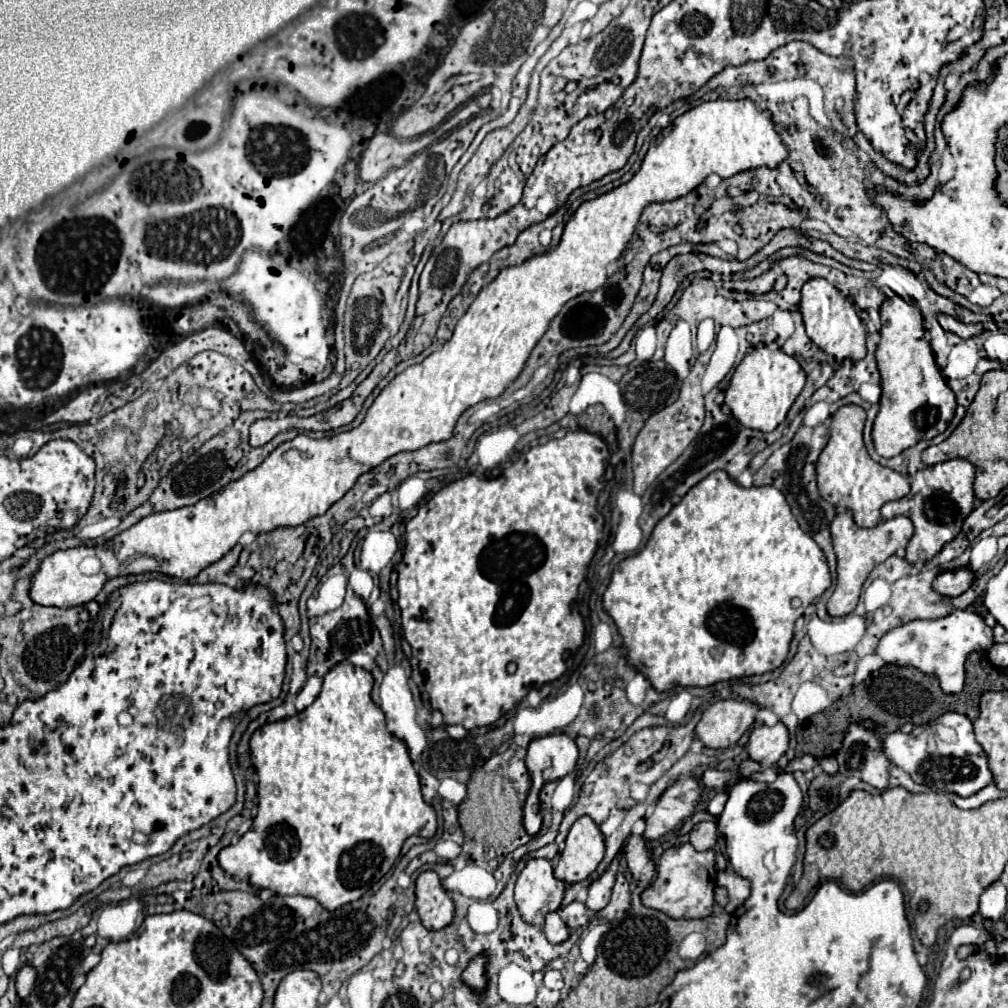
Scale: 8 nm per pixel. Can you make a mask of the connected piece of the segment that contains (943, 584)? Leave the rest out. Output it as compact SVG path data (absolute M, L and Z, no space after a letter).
M962 567L962 569L938 573L938 577L932 583L932 589L946 597L958 597L972 585L972 581L974 581L974 573Z

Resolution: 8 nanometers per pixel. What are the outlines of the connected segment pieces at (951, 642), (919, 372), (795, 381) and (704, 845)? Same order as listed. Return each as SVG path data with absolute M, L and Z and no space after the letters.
M964 609L964 611L952 611L948 617L942 619L930 619L930 621L918 619L896 627L880 639L876 653L886 663L912 665L928 675L936 675L946 693L960 693L964 685L964 661L968 653L976 649L990 649L992 645L994 645L992 629L986 625L986 621L978 613Z
M894 295L884 299L880 317L882 329L876 361L882 375L882 397L872 439L880 457L896 457L918 441L930 441L938 433L944 433L950 425L950 419L954 417L956 397L934 361L930 343L924 339L920 309Z
M766 345L750 349L750 353L736 367L728 389L724 391L724 403L732 411L732 415L748 429L756 429L762 433L774 431L786 417L788 409L800 395L806 383L806 373L800 363L786 355L784 351L768 349Z
M702 821L698 825L694 825L694 829L690 831L690 845L696 851L706 851L712 849L718 841L718 827L714 821Z

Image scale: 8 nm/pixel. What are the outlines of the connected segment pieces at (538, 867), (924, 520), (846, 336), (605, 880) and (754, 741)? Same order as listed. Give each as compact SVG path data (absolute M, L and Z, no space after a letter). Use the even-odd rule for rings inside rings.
M530 859L516 881L514 901L522 919L530 925L544 925L544 915L556 911L564 897L564 883L554 877L552 863Z
M950 459L944 463L936 463L932 467L924 467L914 475L910 475L912 485L910 493L898 501L888 503L888 515L884 515L882 511L884 519L906 515L912 519L916 527L906 547L906 559L910 563L930 561L936 553L940 553L940 549L948 541L952 541L960 533L962 523L970 515L974 503L972 483L974 483L974 465L964 459Z
M810 279L801 290L800 313L804 317L806 335L824 353L832 355L838 363L848 359L864 359L866 355L866 327L860 321L855 304L840 295L840 291L826 279Z
M606 871L602 877L592 881L592 885L588 887L588 899L586 899L586 907L590 911L598 913L600 909L604 909L608 905L614 881L616 881L616 875L610 871Z
M776 723L772 727L760 725L754 727L750 741L748 741L748 755L750 759L762 765L776 765L776 761L786 753L790 745L790 733L784 723Z

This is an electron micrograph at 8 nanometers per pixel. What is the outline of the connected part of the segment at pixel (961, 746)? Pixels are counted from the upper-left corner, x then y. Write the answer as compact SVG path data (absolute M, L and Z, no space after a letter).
M942 713L928 725L914 727L910 735L894 731L884 737L884 751L894 765L910 773L916 783L932 787L932 791L950 791L960 797L970 797L994 781L984 749L974 737L972 721L962 713Z

